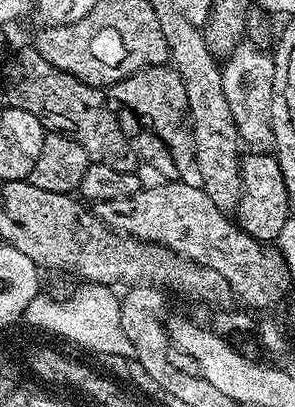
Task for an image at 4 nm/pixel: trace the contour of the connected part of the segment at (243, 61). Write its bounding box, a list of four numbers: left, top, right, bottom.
[221,40,274,152]

